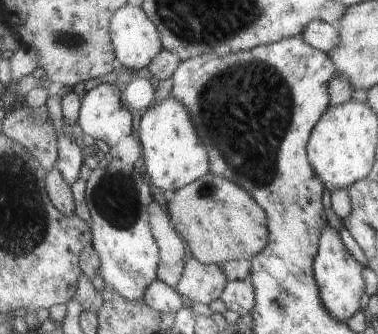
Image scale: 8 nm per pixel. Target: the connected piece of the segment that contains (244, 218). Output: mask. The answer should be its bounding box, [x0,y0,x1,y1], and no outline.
[167,174,271,264]

